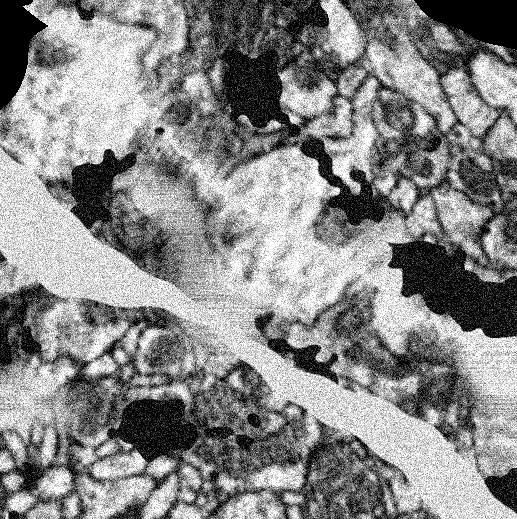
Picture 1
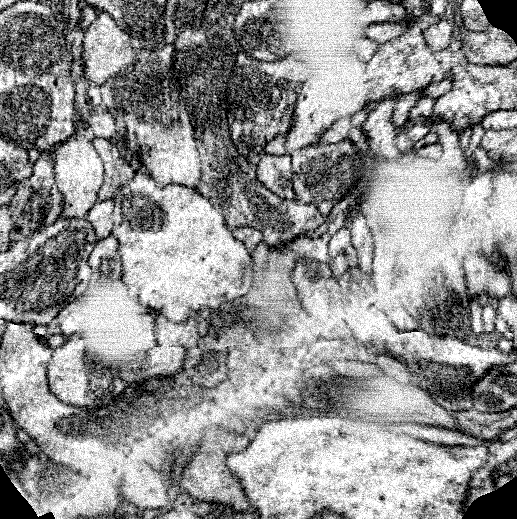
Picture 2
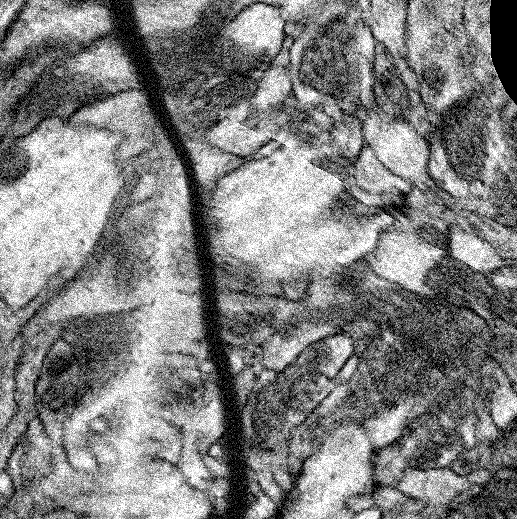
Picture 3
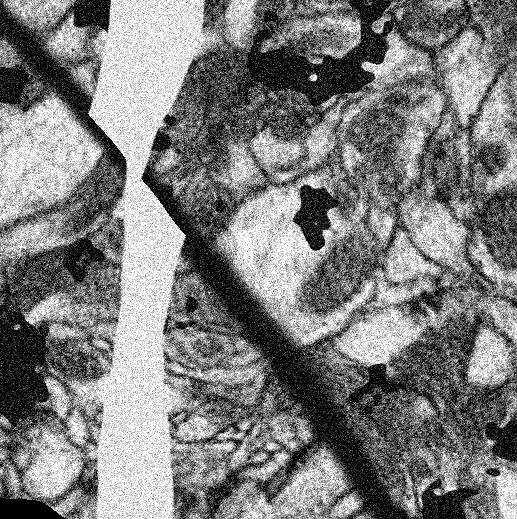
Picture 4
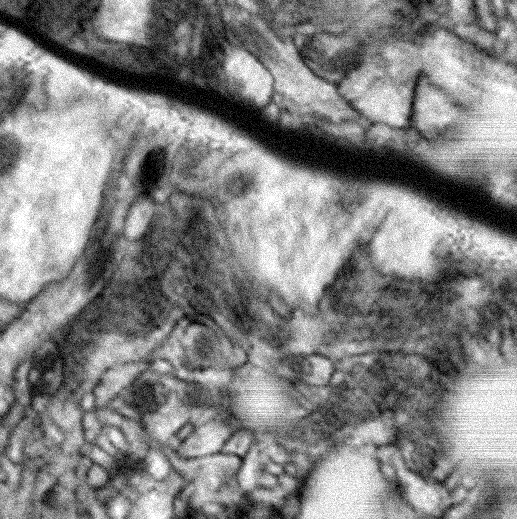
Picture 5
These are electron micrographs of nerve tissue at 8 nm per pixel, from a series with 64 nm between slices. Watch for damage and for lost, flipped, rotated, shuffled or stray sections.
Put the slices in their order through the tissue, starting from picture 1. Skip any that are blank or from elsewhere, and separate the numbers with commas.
1, 5, 4, 3, 2

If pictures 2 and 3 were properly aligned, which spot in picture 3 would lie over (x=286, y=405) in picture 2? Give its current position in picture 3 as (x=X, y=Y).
(x=130, y=201)

